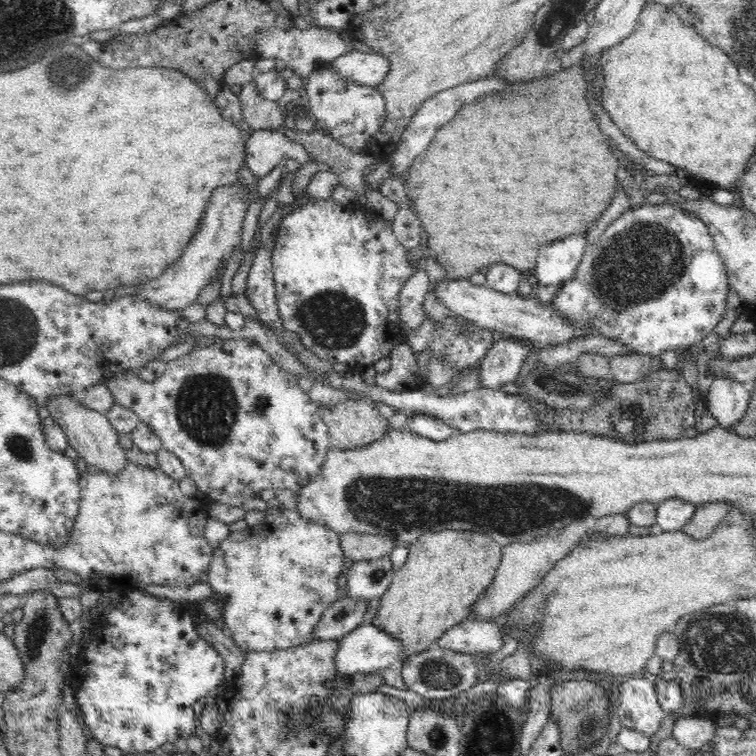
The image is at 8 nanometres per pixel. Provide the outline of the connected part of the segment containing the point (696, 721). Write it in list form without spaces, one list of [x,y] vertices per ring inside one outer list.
[[[699,714],[680,717],[674,723],[671,736],[678,744],[696,750],[712,740],[717,727],[715,724],[713,720]]]

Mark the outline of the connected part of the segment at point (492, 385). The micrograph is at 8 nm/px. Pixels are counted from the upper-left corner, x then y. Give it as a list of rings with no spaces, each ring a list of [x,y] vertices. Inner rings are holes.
[[[497,336],[480,364],[480,388],[497,389],[506,382],[514,382],[533,348],[529,341]]]

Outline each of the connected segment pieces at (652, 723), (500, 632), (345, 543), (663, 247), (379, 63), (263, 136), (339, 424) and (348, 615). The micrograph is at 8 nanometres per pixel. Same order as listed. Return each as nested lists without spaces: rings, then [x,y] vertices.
[[[644,674],[623,679],[619,700],[616,712],[622,727],[649,737],[660,728],[665,714],[658,702],[654,678]]]
[[[501,619],[464,620],[438,638],[435,646],[470,655],[498,652],[504,644],[506,630]]]
[[[356,532],[340,535],[339,543],[346,558],[354,562],[388,557],[393,548],[399,544],[388,536]]]
[[[664,202],[662,204],[645,204],[623,212],[619,218],[614,220],[603,232],[597,241],[587,243],[585,251],[576,268],[576,272],[561,285],[560,291],[551,301],[551,307],[559,312],[563,318],[567,318],[575,328],[597,328],[597,334],[606,336],[612,340],[619,340],[624,346],[633,352],[648,355],[651,358],[660,358],[666,350],[674,350],[677,353],[686,352],[688,349],[695,349],[696,345],[708,336],[726,312],[726,297],[730,292],[727,270],[722,257],[716,252],[713,236],[709,233],[708,227],[693,212],[688,212],[681,204]]]
[[[352,51],[342,57],[334,59],[330,64],[336,75],[346,79],[348,83],[376,88],[382,84],[390,72],[390,65],[386,57],[380,54],[366,54],[366,52]]]
[[[279,130],[252,131],[245,143],[245,164],[260,179],[276,165],[289,164],[289,156],[298,150],[298,142],[288,140]]]
[[[348,399],[336,406],[317,407],[328,425],[331,448],[365,447],[382,438],[390,428],[388,419],[367,399]]]
[[[344,598],[330,605],[314,628],[316,641],[342,639],[350,631],[364,625],[364,615],[370,600]]]

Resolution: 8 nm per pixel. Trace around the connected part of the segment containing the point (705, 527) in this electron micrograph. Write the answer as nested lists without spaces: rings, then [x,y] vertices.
[[[716,502],[698,505],[692,520],[682,532],[696,540],[706,539],[733,510],[730,502]]]

